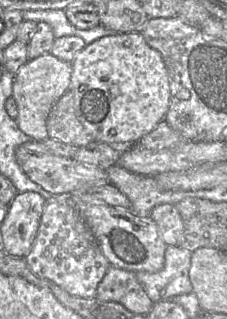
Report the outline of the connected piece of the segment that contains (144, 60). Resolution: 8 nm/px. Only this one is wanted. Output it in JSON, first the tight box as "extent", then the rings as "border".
{"extent":[70,32,170,146],"border":[[[141,32],[101,37],[86,45],[71,64],[70,90],[73,93],[75,112],[94,141],[112,146],[131,146],[164,120],[170,105],[168,70],[161,54],[148,45]]]}

